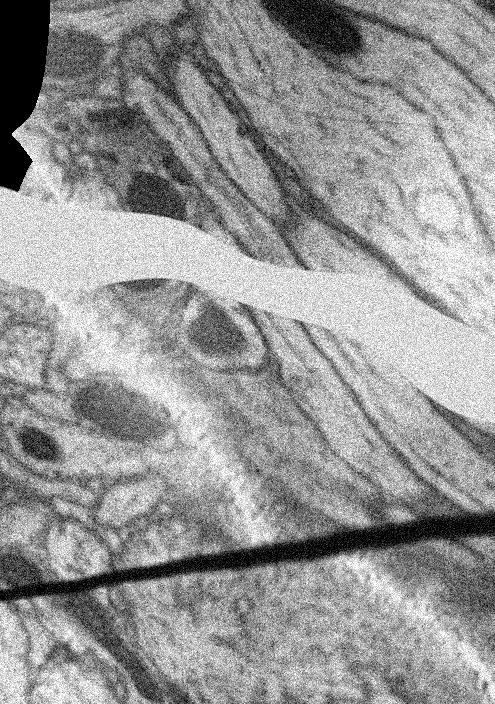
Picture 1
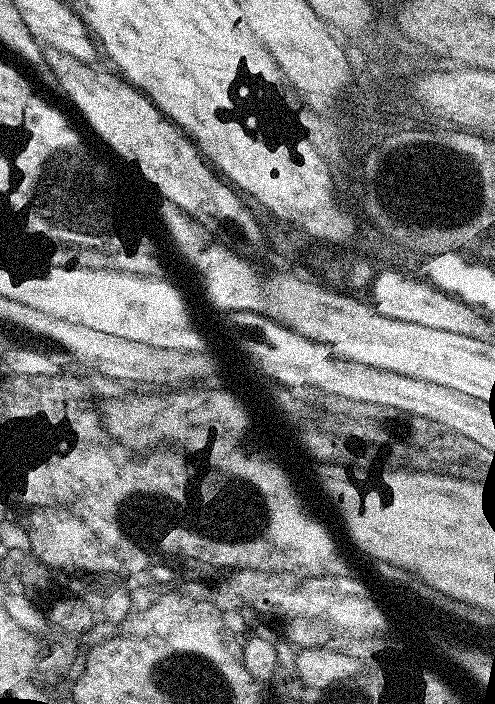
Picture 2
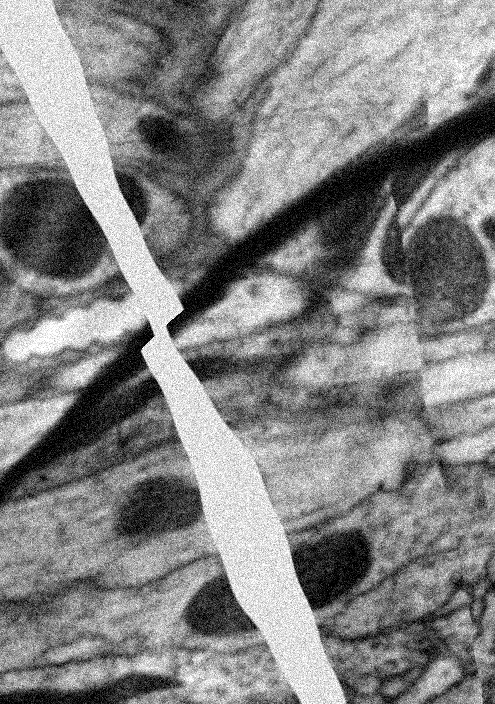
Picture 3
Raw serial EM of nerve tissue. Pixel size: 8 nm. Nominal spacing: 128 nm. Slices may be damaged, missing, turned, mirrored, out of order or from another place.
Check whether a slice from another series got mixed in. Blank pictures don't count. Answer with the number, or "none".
none

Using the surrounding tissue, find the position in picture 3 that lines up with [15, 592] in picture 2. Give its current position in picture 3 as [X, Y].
[465, 639]

